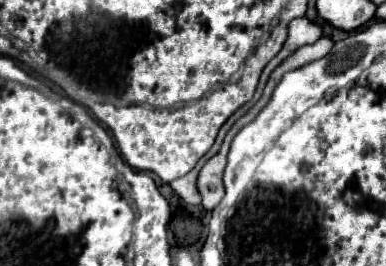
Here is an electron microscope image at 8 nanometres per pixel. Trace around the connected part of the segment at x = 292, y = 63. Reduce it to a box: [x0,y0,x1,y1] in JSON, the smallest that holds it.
[239,37,333,125]

